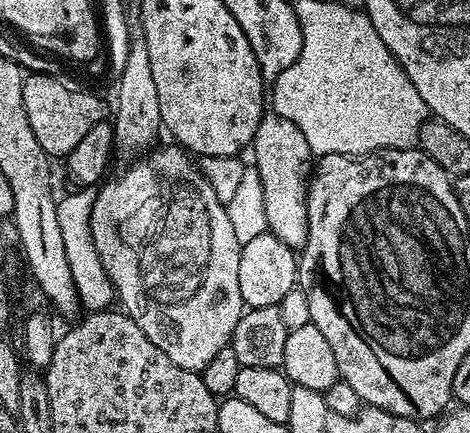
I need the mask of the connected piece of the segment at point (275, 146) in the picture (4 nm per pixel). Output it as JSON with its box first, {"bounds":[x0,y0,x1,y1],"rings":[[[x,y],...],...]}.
{"bounds":[253,110,313,250],"rings":[[[274,110],[264,111],[257,126],[253,141],[255,166],[264,187],[265,218],[267,231],[271,232],[285,246],[301,250],[309,234],[309,214],[307,213],[307,189],[313,171],[313,153],[305,134],[289,118],[281,118]]]}

